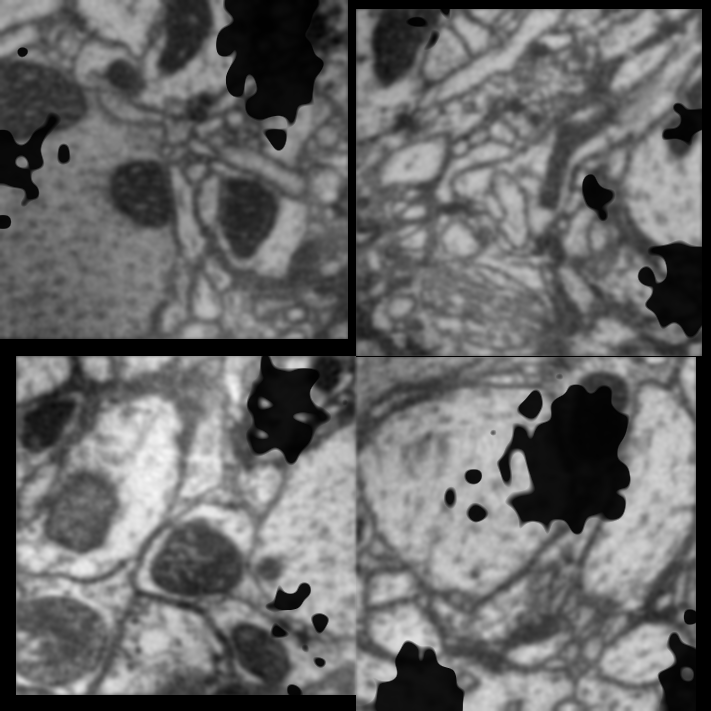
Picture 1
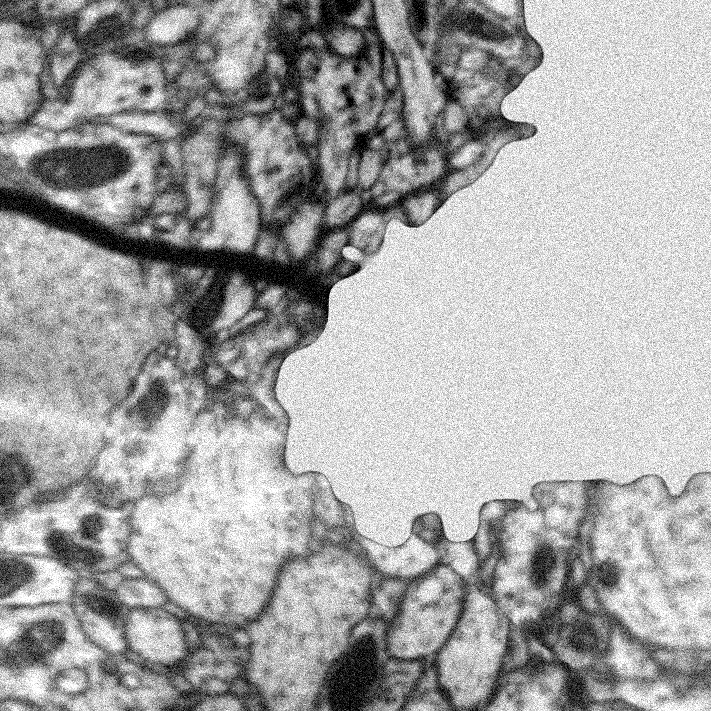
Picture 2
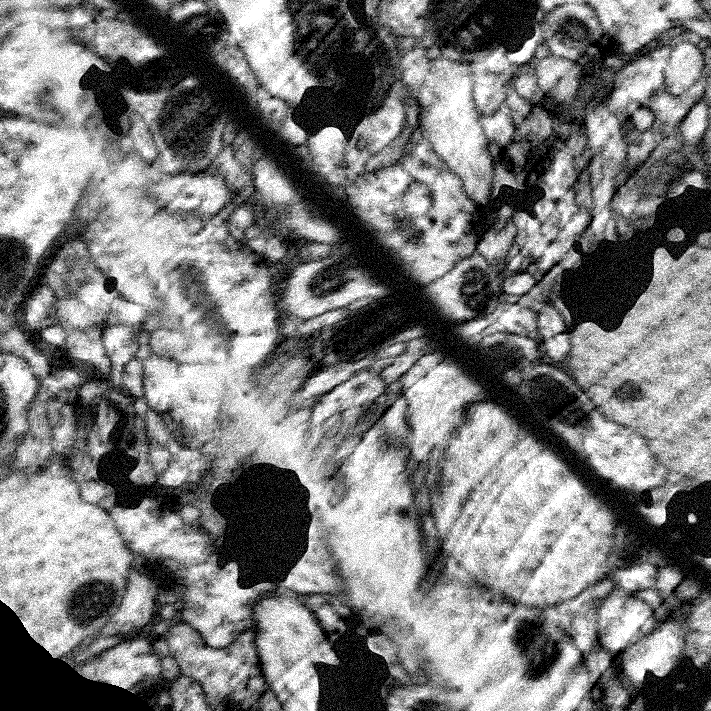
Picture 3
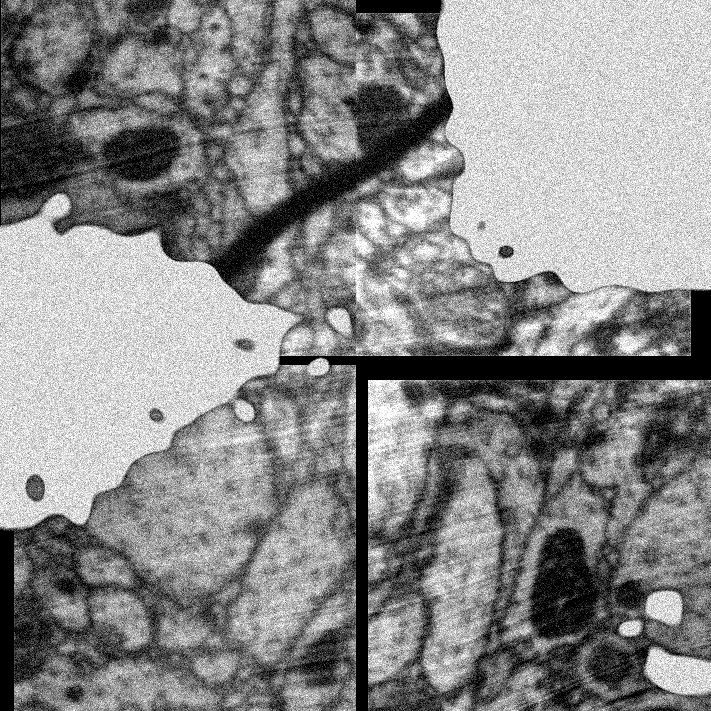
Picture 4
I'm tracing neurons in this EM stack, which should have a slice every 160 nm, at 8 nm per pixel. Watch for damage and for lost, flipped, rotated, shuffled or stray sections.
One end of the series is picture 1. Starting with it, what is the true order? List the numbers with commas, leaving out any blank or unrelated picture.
1, 4, 2, 3

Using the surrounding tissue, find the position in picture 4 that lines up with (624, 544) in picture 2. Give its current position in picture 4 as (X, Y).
(654, 575)

